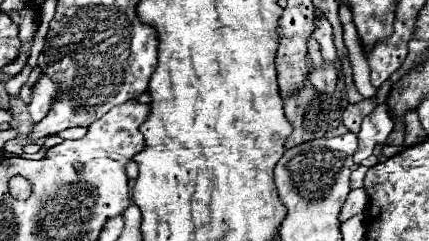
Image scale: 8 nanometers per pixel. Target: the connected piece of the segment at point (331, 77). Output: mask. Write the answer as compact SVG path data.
M323 63L323 67L319 67L319 69L311 67L309 83L311 83L319 93L333 95L335 85L337 85L337 71L335 71L335 67L329 65L329 63Z

